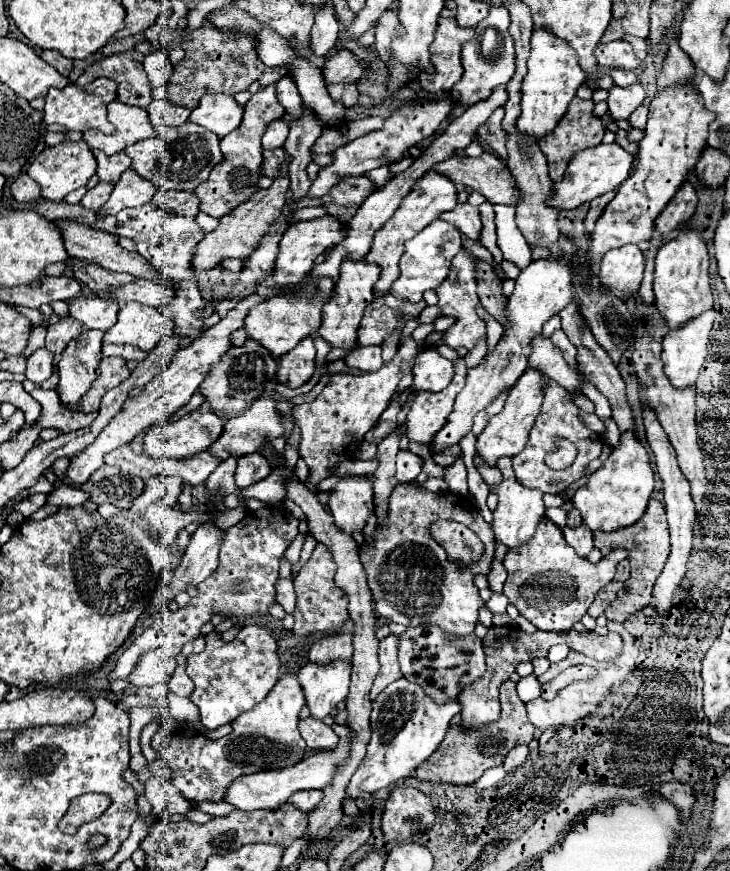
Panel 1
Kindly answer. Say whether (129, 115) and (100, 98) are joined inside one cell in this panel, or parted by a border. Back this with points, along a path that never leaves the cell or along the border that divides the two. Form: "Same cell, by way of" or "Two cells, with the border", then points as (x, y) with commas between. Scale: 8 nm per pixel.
Two cells, with the border (82, 132), (96, 129), (104, 134), (112, 133), (113, 126), (107, 117), (107, 107), (108, 104), (117, 99)

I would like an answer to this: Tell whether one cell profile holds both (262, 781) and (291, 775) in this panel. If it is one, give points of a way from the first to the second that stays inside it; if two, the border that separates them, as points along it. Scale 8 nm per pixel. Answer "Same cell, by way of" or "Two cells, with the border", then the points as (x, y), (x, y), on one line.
Same cell, by way of (276, 777)

